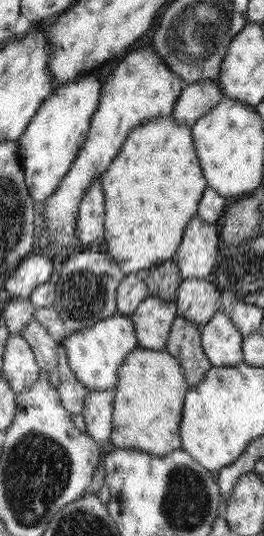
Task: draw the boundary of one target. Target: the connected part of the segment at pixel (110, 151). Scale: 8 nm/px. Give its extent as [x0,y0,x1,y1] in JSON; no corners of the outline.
[43,46,184,260]

